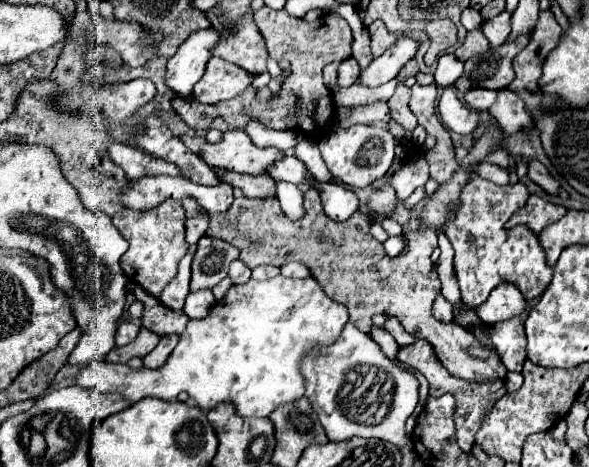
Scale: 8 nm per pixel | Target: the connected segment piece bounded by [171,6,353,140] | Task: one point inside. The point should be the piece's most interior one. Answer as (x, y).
(304, 103)

